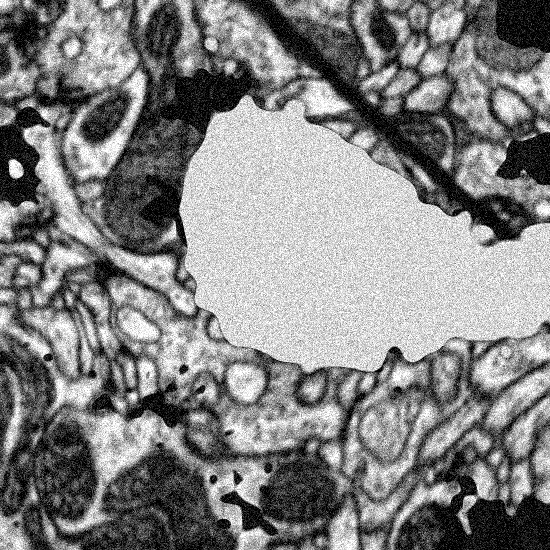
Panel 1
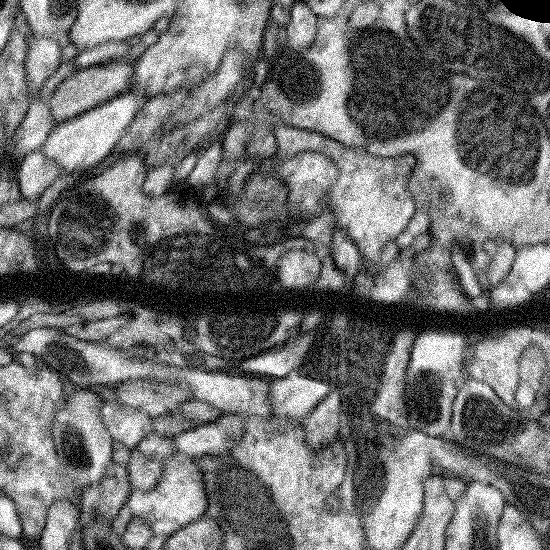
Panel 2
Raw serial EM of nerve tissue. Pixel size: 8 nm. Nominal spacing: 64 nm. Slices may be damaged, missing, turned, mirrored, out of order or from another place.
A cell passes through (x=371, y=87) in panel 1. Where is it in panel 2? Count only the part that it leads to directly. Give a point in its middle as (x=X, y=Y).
(x=204, y=439)

